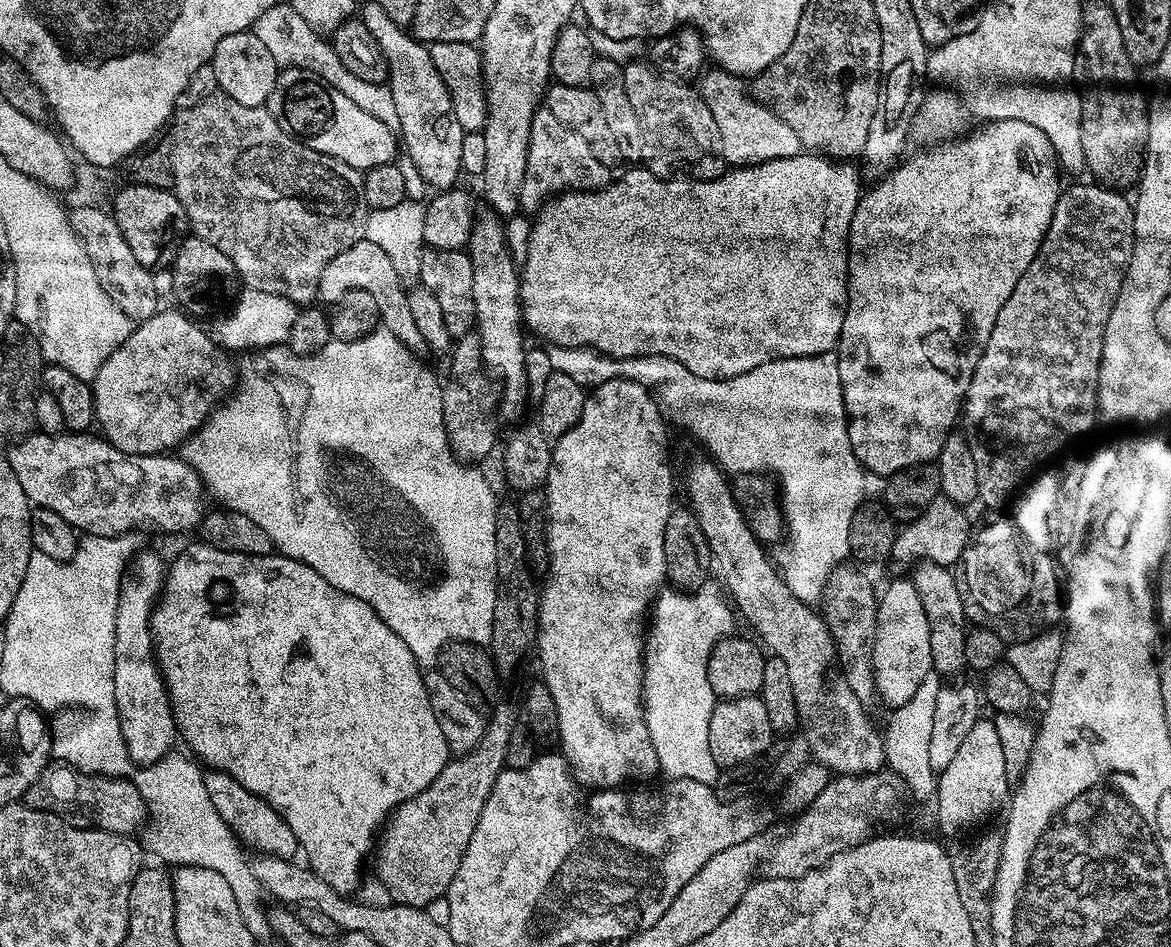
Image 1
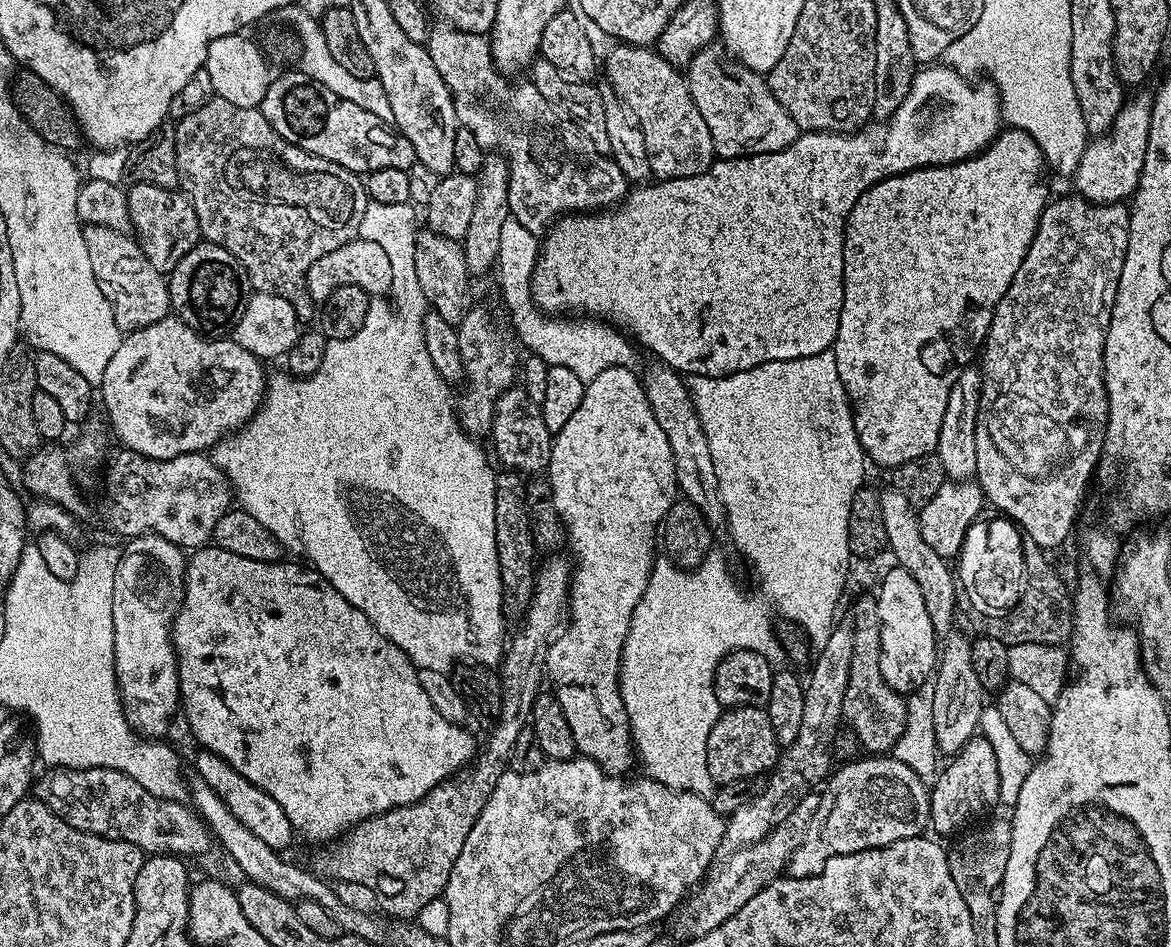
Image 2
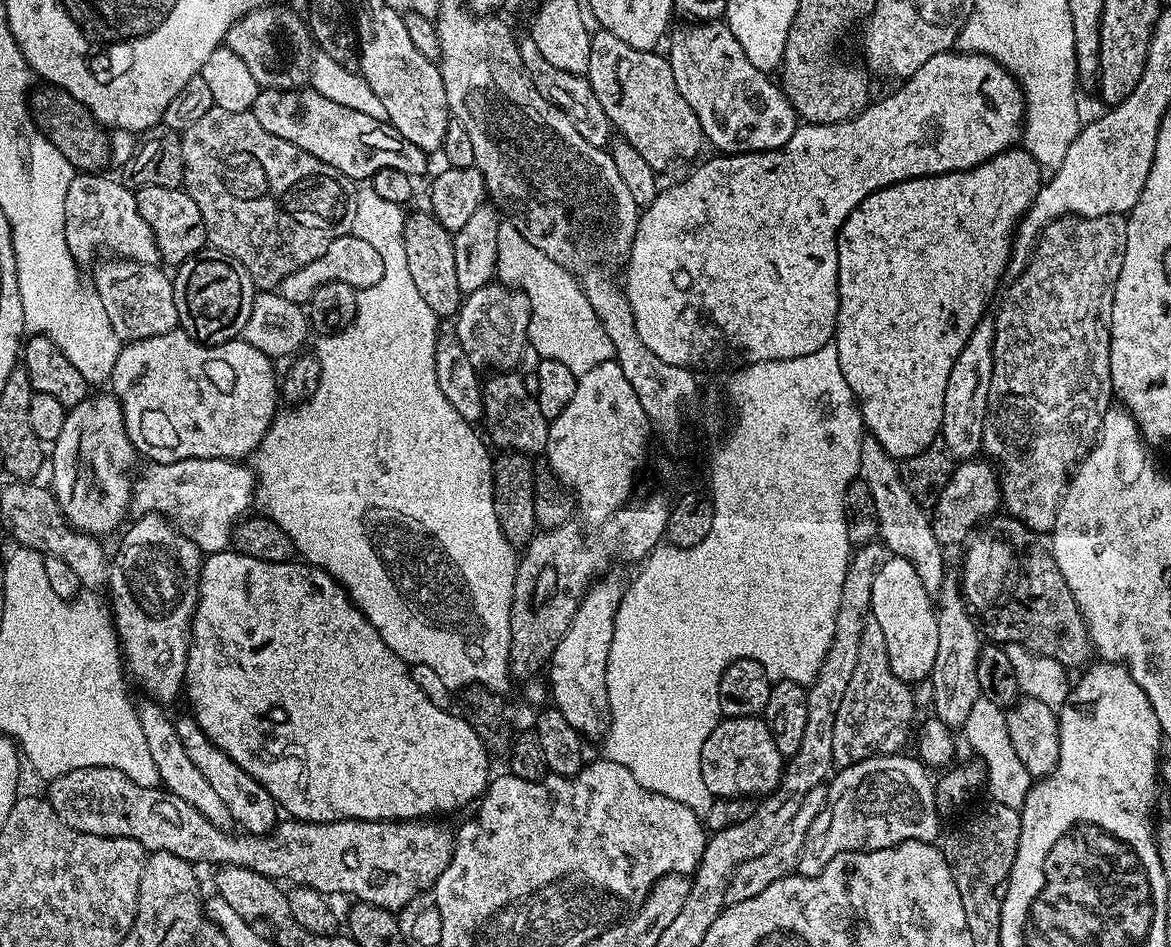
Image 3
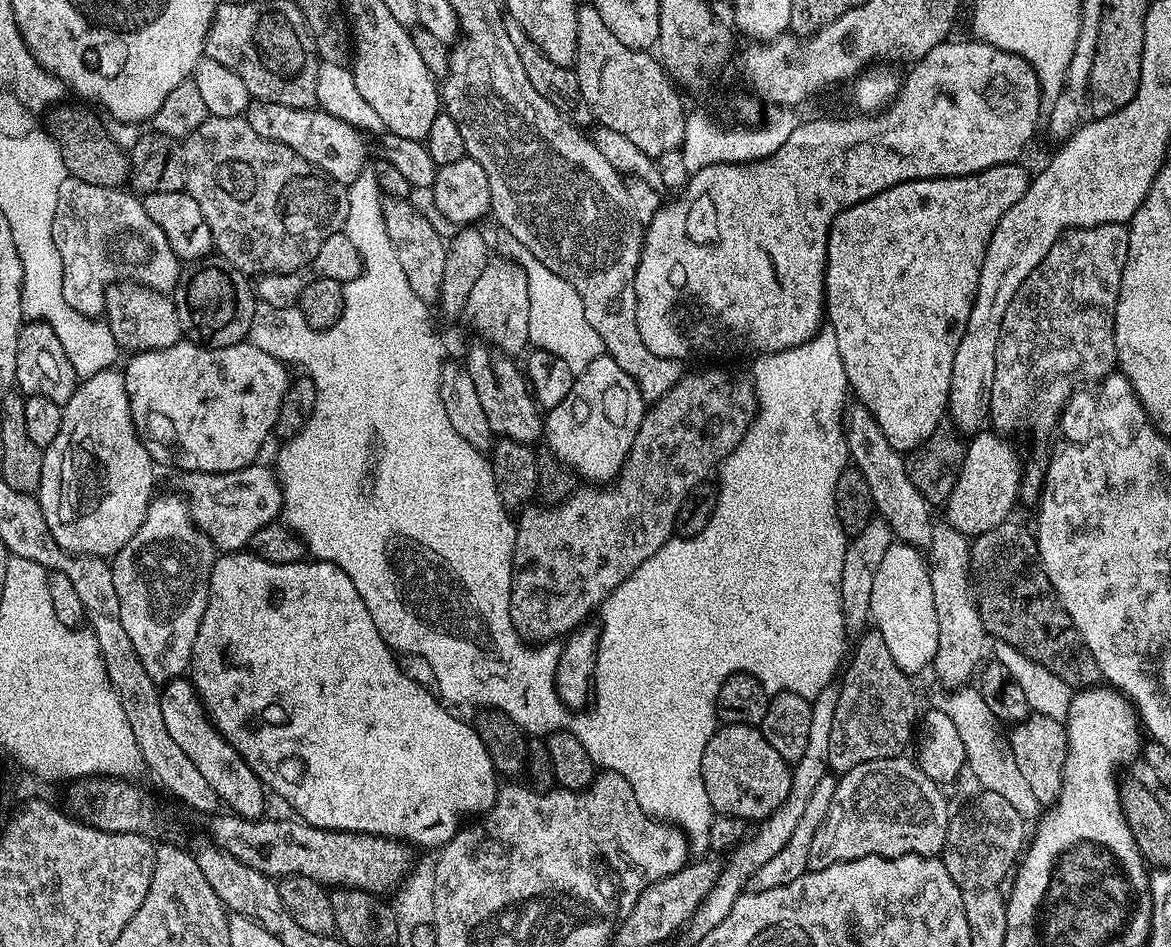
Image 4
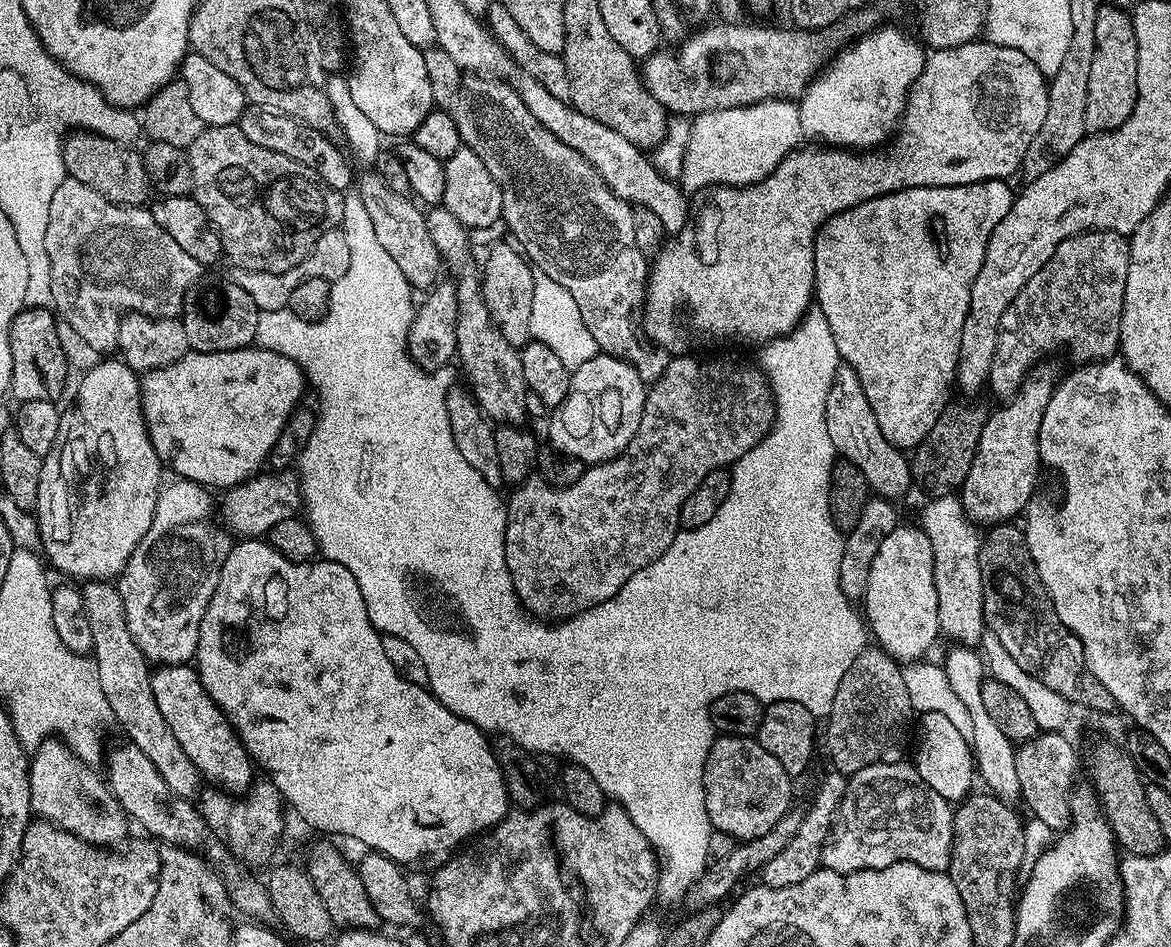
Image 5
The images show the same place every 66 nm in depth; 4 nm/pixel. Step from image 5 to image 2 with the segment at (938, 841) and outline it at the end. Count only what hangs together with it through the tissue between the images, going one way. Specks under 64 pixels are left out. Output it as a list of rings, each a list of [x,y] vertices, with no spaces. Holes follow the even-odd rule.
[[[872,754],[868,760],[856,760],[853,764],[844,764],[829,775],[820,792],[818,810],[814,810],[814,818],[810,818],[810,826],[806,826],[806,834],[802,834],[802,842],[788,859],[787,875],[793,880],[810,878],[822,874],[826,862],[830,858],[842,854],[854,854],[871,848],[890,846],[902,838],[914,838],[925,835],[932,819],[932,797],[929,785],[910,766],[902,766],[899,758],[888,754]]]

